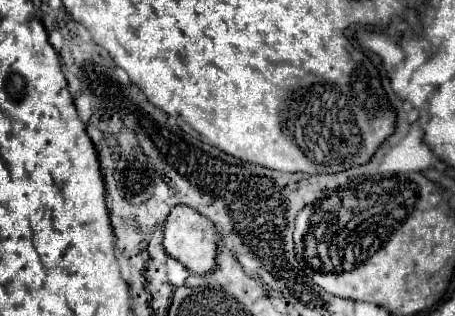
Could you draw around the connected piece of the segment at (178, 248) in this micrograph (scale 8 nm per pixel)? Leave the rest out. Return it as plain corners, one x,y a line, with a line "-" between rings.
180,205
174,207
166,219
164,225
164,249
170,257
180,261
192,275
208,275
216,269
216,255
218,255
218,243
220,243
220,233
214,229
214,225
200,215
198,211

